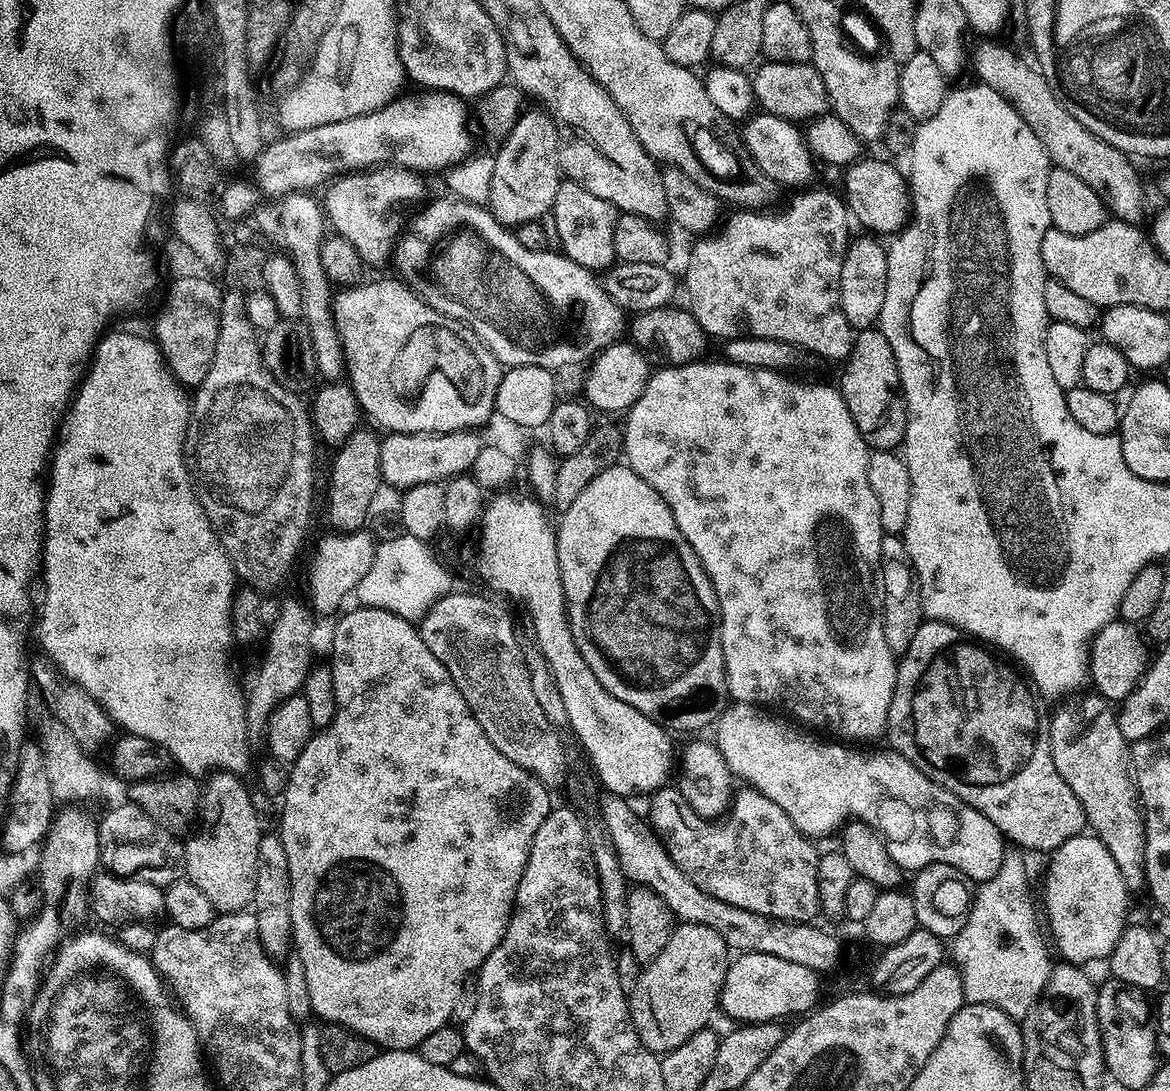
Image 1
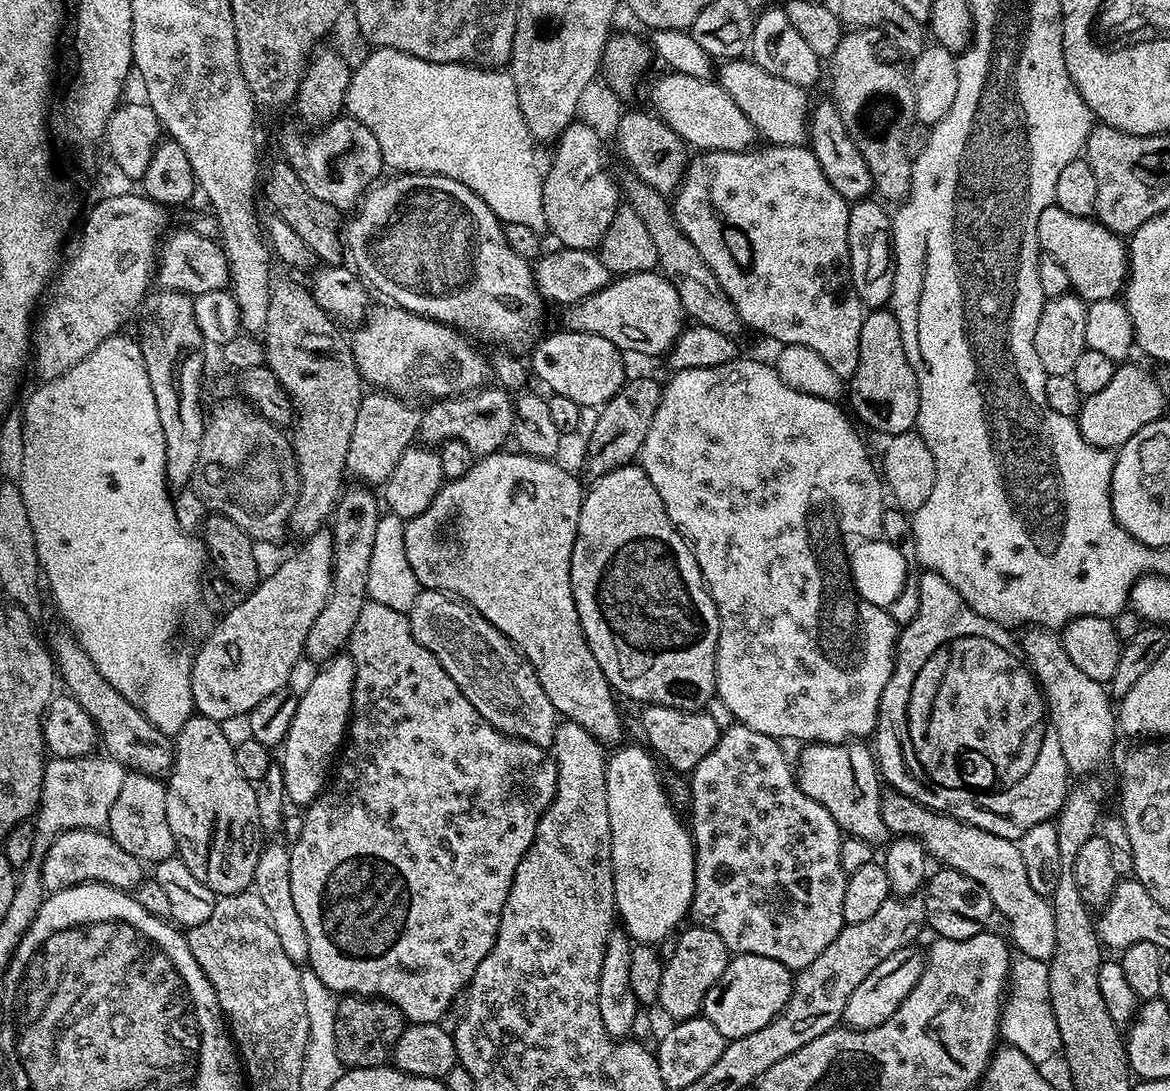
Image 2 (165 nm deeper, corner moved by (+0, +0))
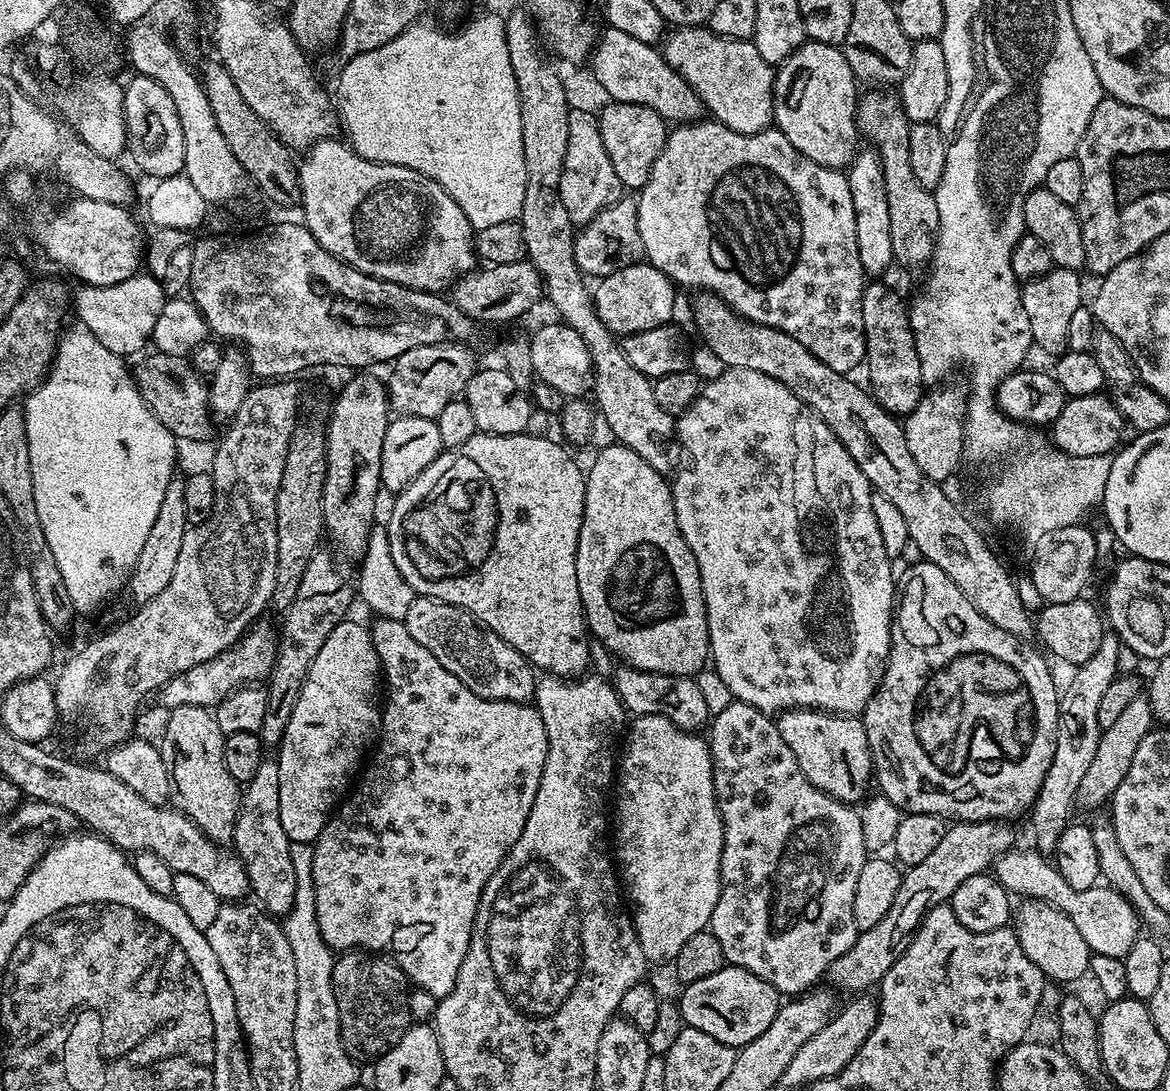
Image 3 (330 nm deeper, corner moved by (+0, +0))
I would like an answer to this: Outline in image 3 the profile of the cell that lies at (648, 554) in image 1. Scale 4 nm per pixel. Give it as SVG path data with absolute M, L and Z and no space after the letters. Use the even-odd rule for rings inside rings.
M615 442L609 444L609 448L600 448L597 451L593 468L586 472L584 517L582 518L582 526L578 534L578 546L576 547L578 594L582 594L584 619L588 625L588 631L595 639L597 636L617 656L617 661L629 664L631 668L637 668L640 672L695 677L696 671L703 664L707 665L710 660L706 602L702 594L702 578L698 574L698 562L694 558L690 546L686 546L686 538L682 538L682 530L678 530L678 518L674 514L671 483L666 479L665 473L654 470L654 466L650 466L650 462L638 458L638 454L634 454L634 450L630 450L625 444Z

